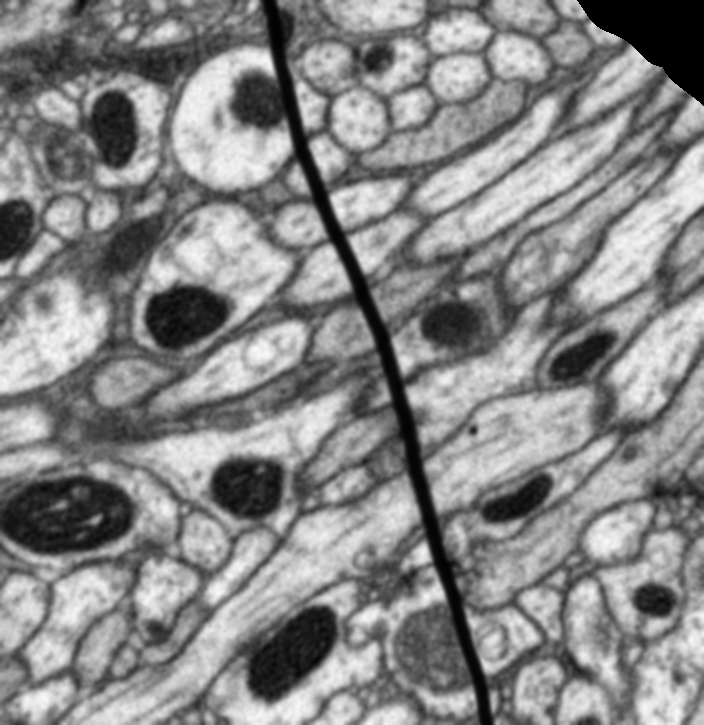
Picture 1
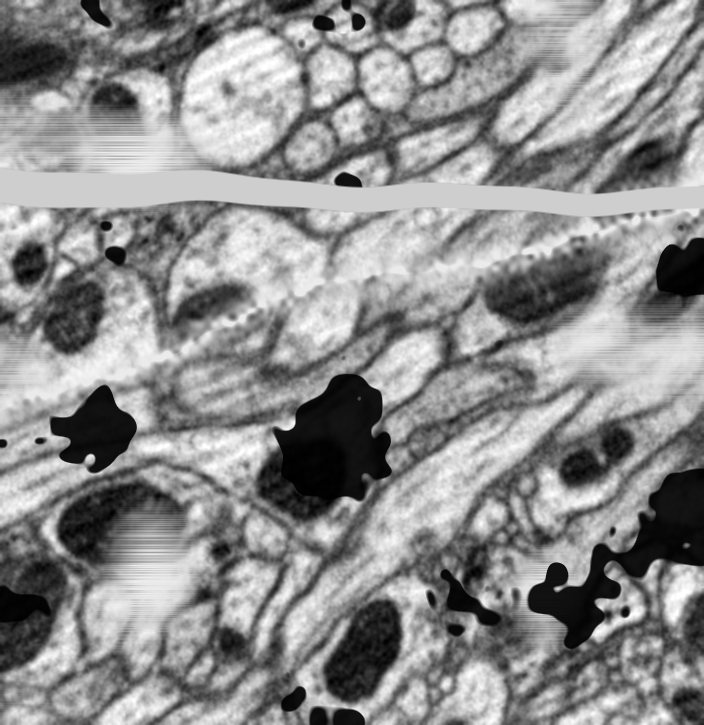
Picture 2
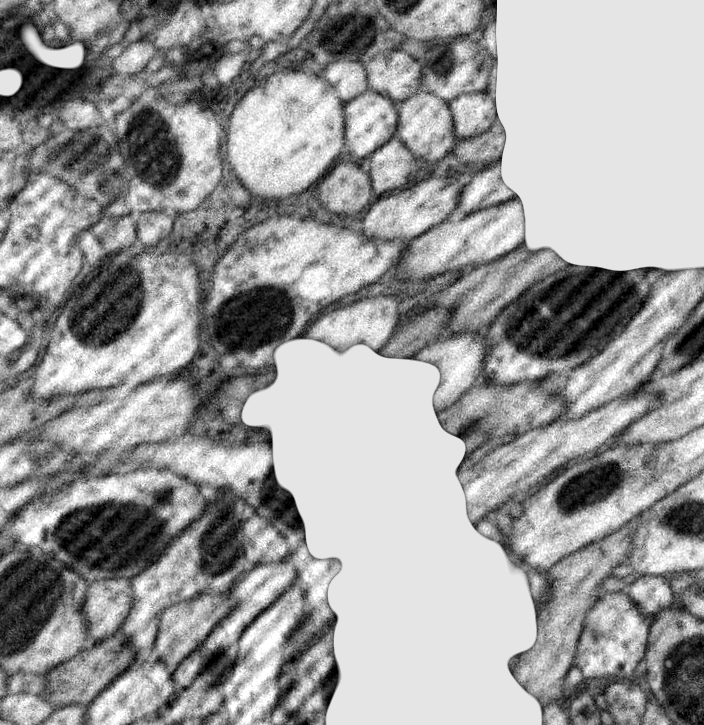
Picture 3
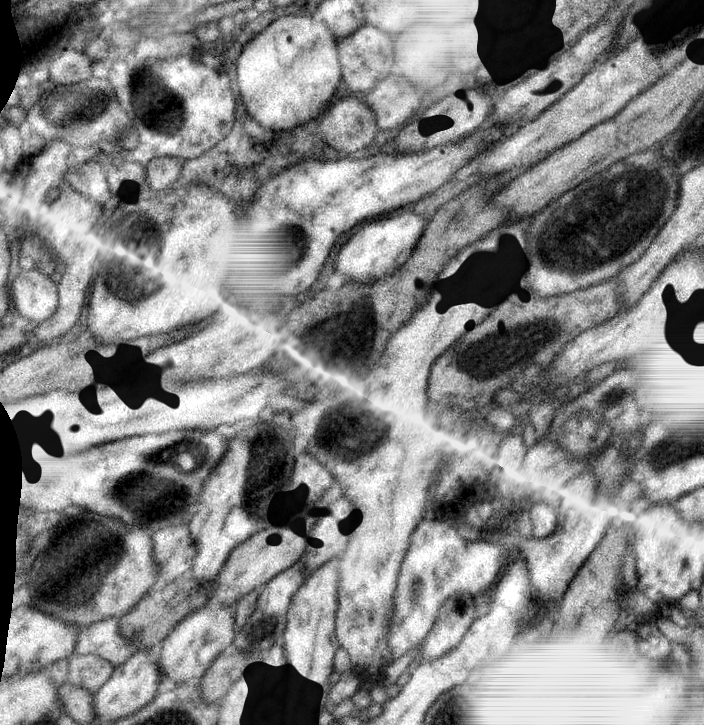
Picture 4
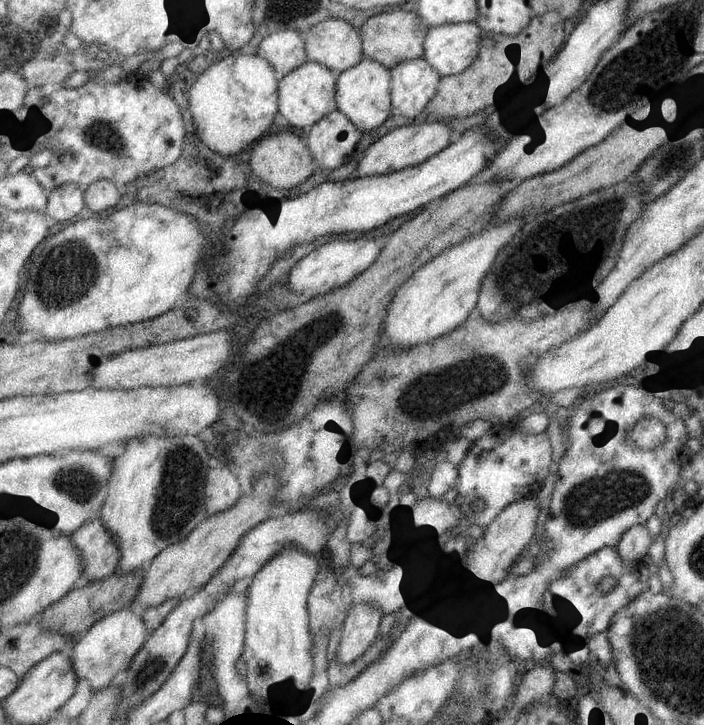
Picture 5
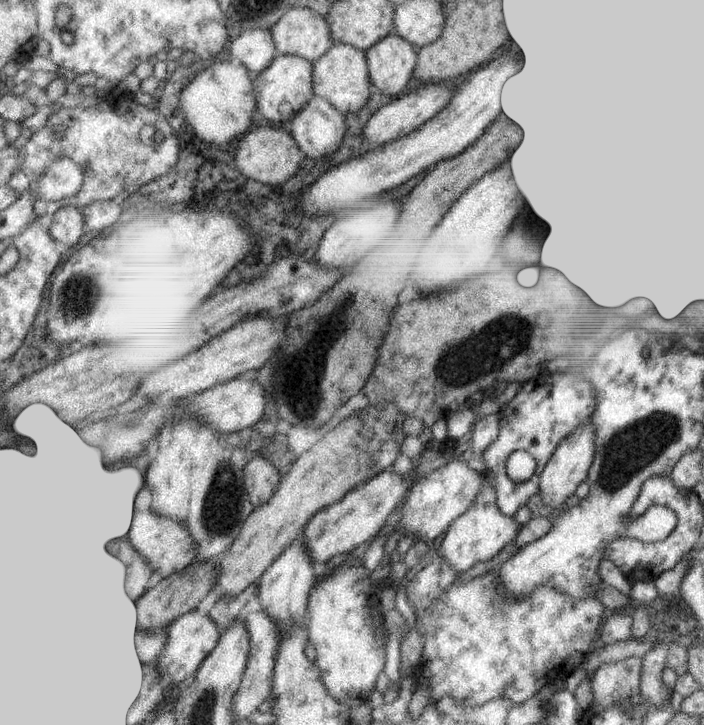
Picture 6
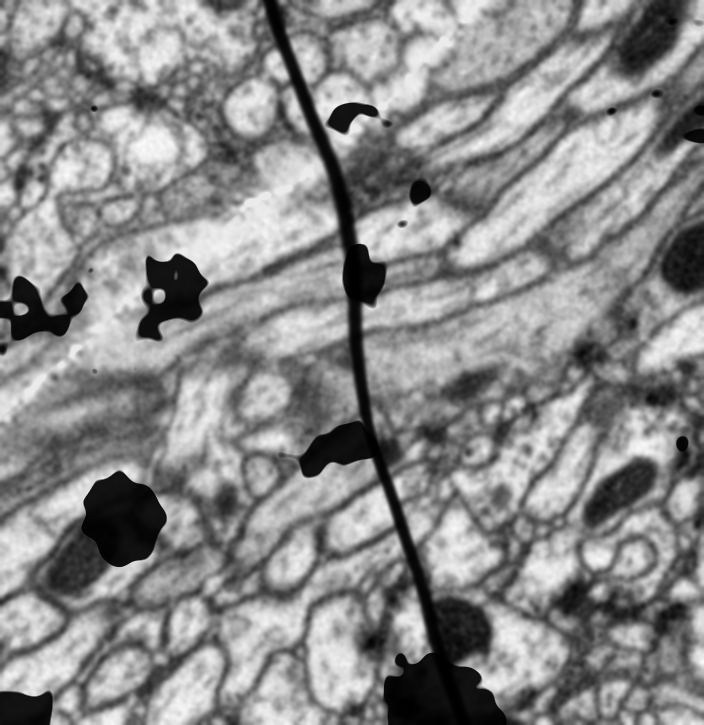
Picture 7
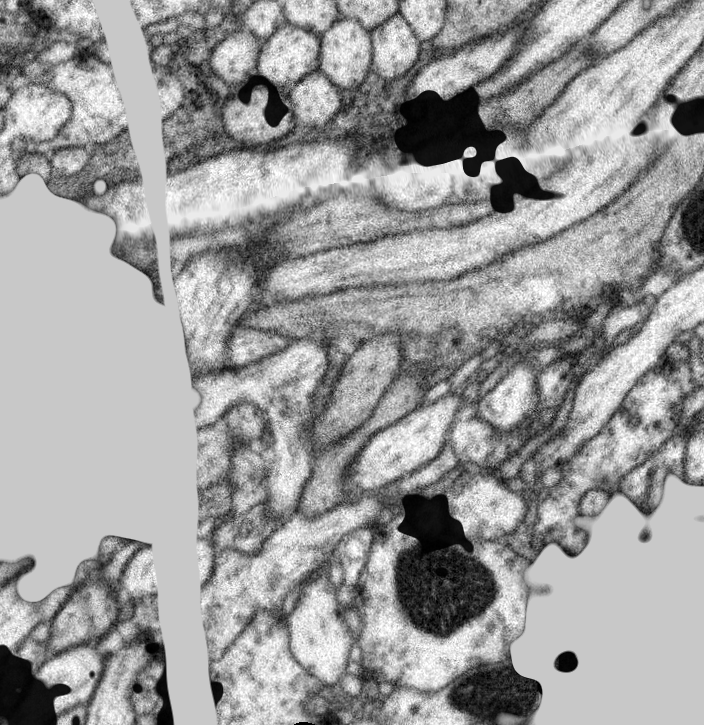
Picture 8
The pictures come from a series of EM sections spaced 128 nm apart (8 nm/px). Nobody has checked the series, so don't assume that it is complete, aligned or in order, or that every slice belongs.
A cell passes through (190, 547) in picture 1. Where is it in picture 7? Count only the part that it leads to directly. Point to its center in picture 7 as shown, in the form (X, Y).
(264, 475)

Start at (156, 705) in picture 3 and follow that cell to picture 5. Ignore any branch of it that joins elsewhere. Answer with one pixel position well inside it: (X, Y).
(110, 648)

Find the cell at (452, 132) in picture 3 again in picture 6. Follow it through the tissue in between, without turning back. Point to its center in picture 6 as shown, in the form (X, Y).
(343, 76)

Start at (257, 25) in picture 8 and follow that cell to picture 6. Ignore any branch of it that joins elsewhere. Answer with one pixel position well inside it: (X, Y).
(258, 49)

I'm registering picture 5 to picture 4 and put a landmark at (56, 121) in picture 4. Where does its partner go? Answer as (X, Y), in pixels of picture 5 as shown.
(0, 141)

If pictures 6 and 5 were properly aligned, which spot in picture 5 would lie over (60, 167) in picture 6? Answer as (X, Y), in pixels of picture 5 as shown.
(67, 143)

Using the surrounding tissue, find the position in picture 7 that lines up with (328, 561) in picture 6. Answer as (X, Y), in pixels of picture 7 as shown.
(327, 564)

